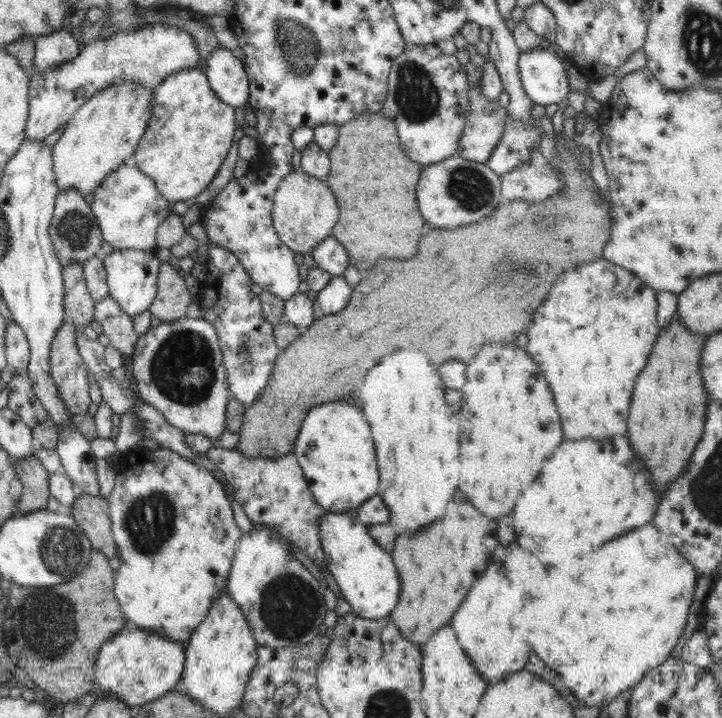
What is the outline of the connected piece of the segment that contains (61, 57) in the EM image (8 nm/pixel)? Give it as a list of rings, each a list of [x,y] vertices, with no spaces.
[[[62,28],[48,35],[35,37],[35,57],[32,73],[46,69],[54,70],[58,65],[70,62],[80,52],[78,41],[71,31]]]

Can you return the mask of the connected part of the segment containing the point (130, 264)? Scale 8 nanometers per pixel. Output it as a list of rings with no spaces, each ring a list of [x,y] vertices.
[[[114,249],[108,256],[102,255],[102,258],[107,272],[108,296],[112,297],[131,317],[148,310],[157,295],[157,276],[161,266],[155,254],[148,254],[142,250]]]

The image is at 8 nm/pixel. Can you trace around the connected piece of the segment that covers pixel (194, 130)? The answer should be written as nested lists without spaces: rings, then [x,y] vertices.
[[[197,67],[172,73],[153,88],[150,122],[136,148],[131,161],[138,170],[154,181],[160,195],[172,205],[178,201],[191,201],[198,197],[216,176],[233,144],[236,111],[217,97],[210,88],[207,76]]]

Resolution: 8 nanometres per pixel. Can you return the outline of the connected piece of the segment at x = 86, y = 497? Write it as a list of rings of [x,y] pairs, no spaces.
[[[89,494],[79,495],[71,506],[71,515],[89,538],[91,548],[99,550],[109,559],[116,557],[107,499]]]

